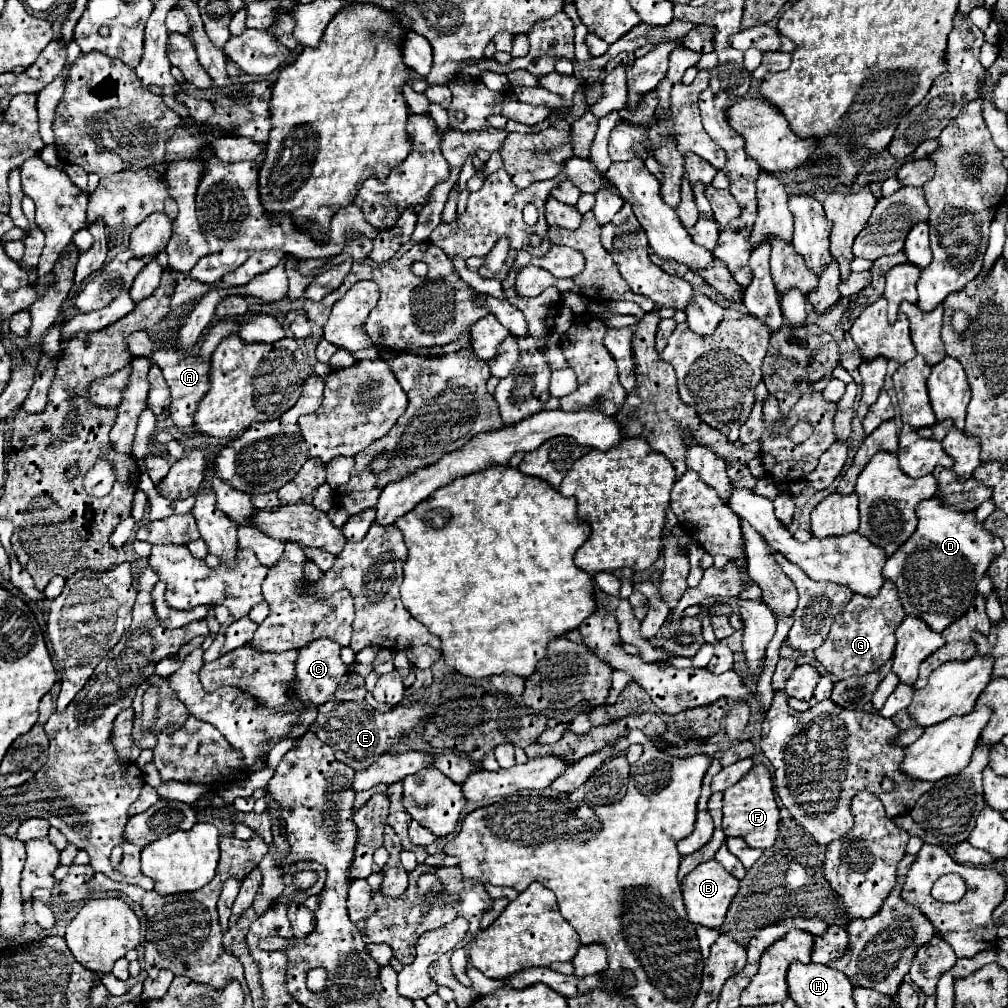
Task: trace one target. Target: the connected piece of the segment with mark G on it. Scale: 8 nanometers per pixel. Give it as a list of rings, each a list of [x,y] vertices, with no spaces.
[[[886,580],[878,596],[868,598],[856,594],[836,614],[828,638],[820,648],[814,650],[814,656],[830,674],[836,676],[836,680],[876,672],[880,666],[884,666],[884,662],[892,658],[892,650],[896,644],[894,632],[904,618],[906,618],[904,608],[896,598],[896,586],[892,586],[892,582]]]

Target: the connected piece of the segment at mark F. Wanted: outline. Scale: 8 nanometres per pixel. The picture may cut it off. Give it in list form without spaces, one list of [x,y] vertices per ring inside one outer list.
[[[756,764],[750,768],[750,772],[740,778],[734,786],[730,786],[724,792],[724,804],[722,804],[722,830],[726,836],[738,836],[742,838],[750,848],[766,850],[774,844],[778,836],[778,820],[780,820],[780,810],[774,798],[774,786],[772,778],[766,766]]]

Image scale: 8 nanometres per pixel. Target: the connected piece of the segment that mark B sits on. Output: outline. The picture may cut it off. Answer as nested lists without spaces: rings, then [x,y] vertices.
[[[708,860],[708,862],[698,864],[682,880],[682,896],[684,896],[688,920],[692,924],[700,924],[700,926],[706,926],[706,928],[720,928],[736,892],[738,892],[738,880],[732,878],[720,862]]]

